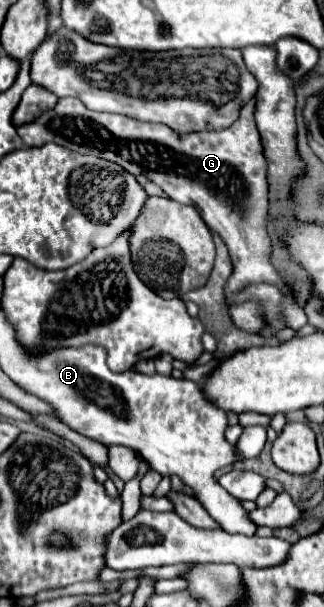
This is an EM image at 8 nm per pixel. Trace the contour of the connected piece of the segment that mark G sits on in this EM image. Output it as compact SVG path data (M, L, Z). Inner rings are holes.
M63 97L51 111L43 113L33 123L21 125L17 133L27 147L43 147L45 143L53 141L75 153L103 157L123 165L123 169L135 177L137 171L141 171L173 201L181 205L193 205L209 229L217 231L229 247L233 273L223 287L225 297L243 291L247 285L275 285L281 291L281 319L285 327L299 329L307 323L305 311L295 303L285 281L271 263L273 245L265 229L267 171L259 131L253 121L253 109L255 101L249 101L241 109L239 119L223 131L183 135L161 123L143 123L127 115L91 111L79 99Z

